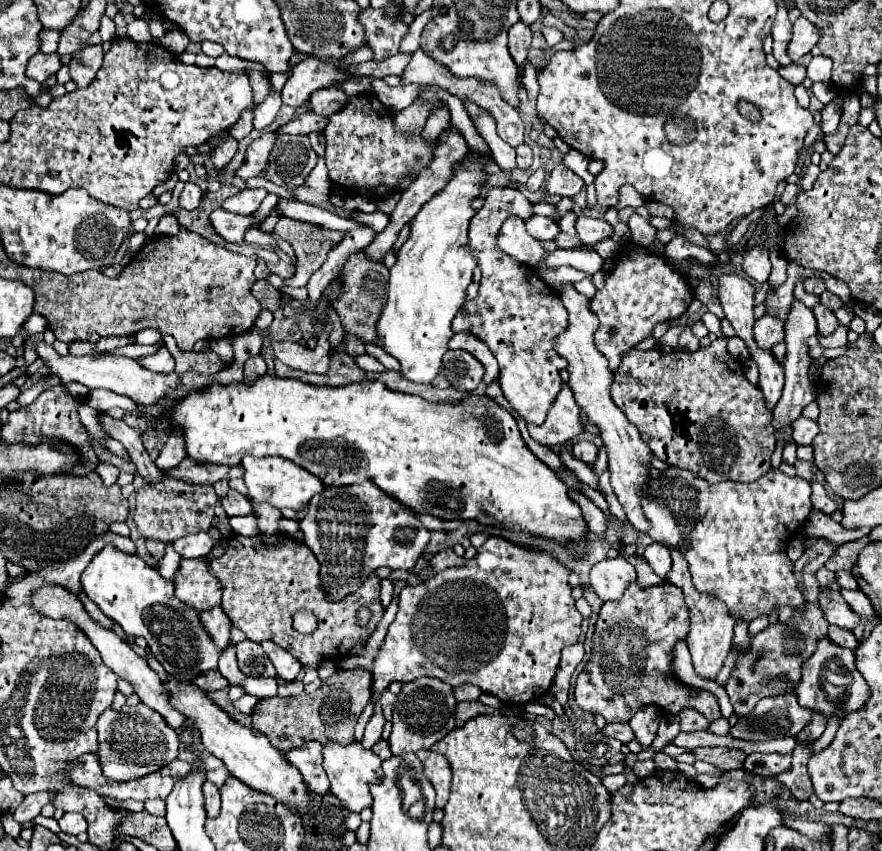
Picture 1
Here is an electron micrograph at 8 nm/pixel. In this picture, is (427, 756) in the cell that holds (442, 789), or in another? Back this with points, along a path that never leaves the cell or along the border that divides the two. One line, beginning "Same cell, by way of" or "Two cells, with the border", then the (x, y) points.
Same cell, by way of (438, 772)

